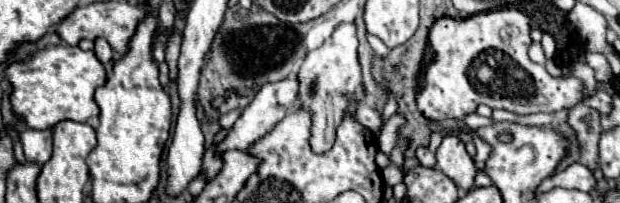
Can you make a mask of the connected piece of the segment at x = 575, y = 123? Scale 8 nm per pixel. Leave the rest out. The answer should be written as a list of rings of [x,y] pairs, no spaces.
[[[580,102],[570,110],[568,124],[576,132],[576,140],[580,144],[580,164],[592,170],[598,162],[598,140],[602,134],[600,114]]]

